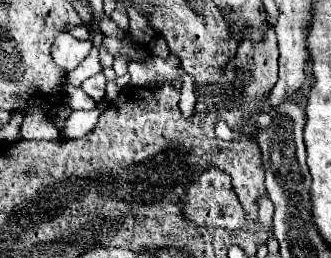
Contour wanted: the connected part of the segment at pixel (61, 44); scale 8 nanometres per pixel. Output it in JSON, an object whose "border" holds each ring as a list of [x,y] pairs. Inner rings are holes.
{"border":[[[59,37],[55,39],[51,53],[61,69],[71,71],[81,63],[81,59],[85,59],[93,51],[94,47],[91,41],[79,41],[75,37]]]}

